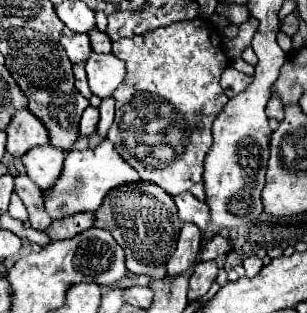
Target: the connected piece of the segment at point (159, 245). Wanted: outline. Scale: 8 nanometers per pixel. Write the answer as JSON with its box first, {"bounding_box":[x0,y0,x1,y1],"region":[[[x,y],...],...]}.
{"bounding_box":[95,182,181,278],"region":[[[149,182],[125,184],[123,188],[115,188],[105,196],[105,202],[95,216],[95,226],[109,230],[123,248],[129,272],[145,274],[149,278],[163,278],[167,274],[167,262],[175,252],[181,230],[175,202],[167,192]]]}

